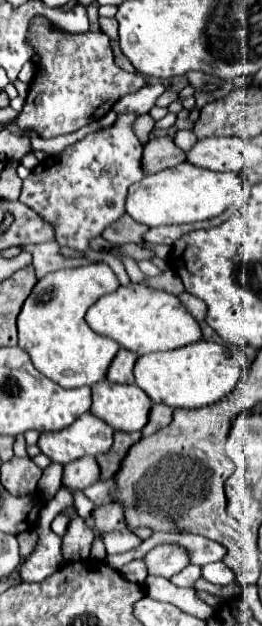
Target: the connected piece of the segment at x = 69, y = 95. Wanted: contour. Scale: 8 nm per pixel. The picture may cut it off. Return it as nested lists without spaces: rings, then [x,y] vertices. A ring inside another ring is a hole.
[[[45,17],[31,19],[31,47],[39,55],[39,63],[17,125],[35,129],[43,139],[73,133],[101,119],[123,95],[145,85],[143,75],[127,73],[113,63],[111,45],[103,31],[67,33],[55,29]]]

